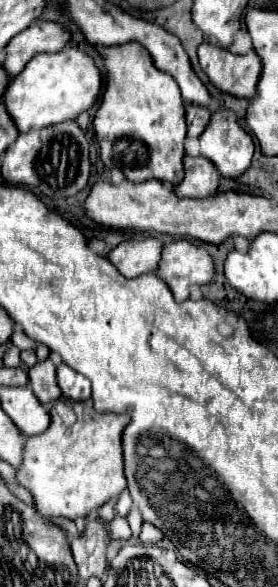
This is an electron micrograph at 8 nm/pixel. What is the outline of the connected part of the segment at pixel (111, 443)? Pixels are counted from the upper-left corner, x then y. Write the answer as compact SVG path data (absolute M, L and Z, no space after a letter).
M93 399L83 403L65 403L73 409L75 423L55 415L45 433L29 437L23 465L17 469L19 485L35 497L37 511L43 517L79 519L103 507L109 499L127 489L123 469L123 431L129 425L127 415L105 415L93 409Z

